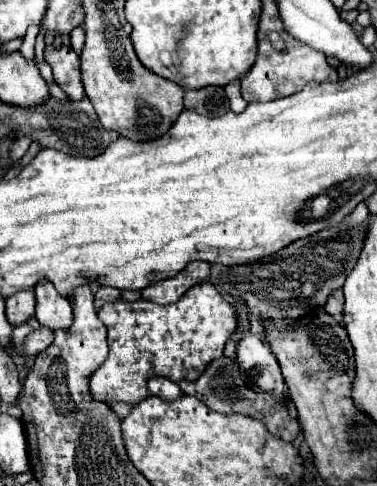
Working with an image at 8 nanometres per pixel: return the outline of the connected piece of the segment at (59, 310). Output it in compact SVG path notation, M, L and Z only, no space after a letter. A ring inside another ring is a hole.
M39 282L35 288L37 320L49 330L67 330L73 322L73 308L67 298L59 296L51 282Z

